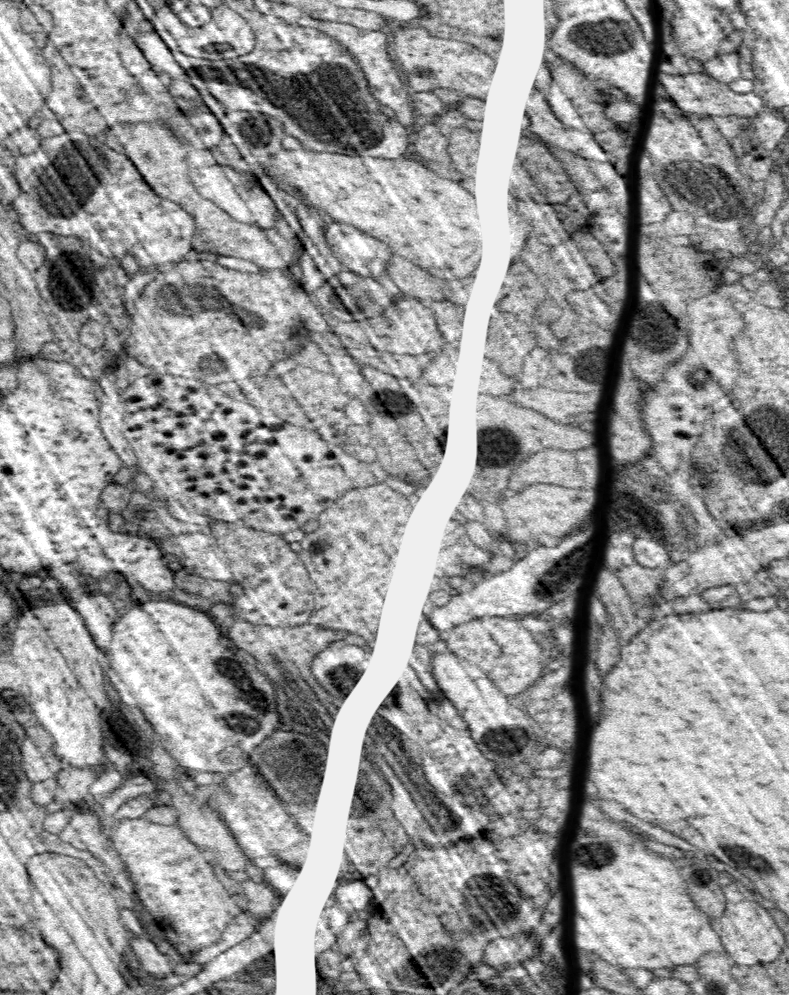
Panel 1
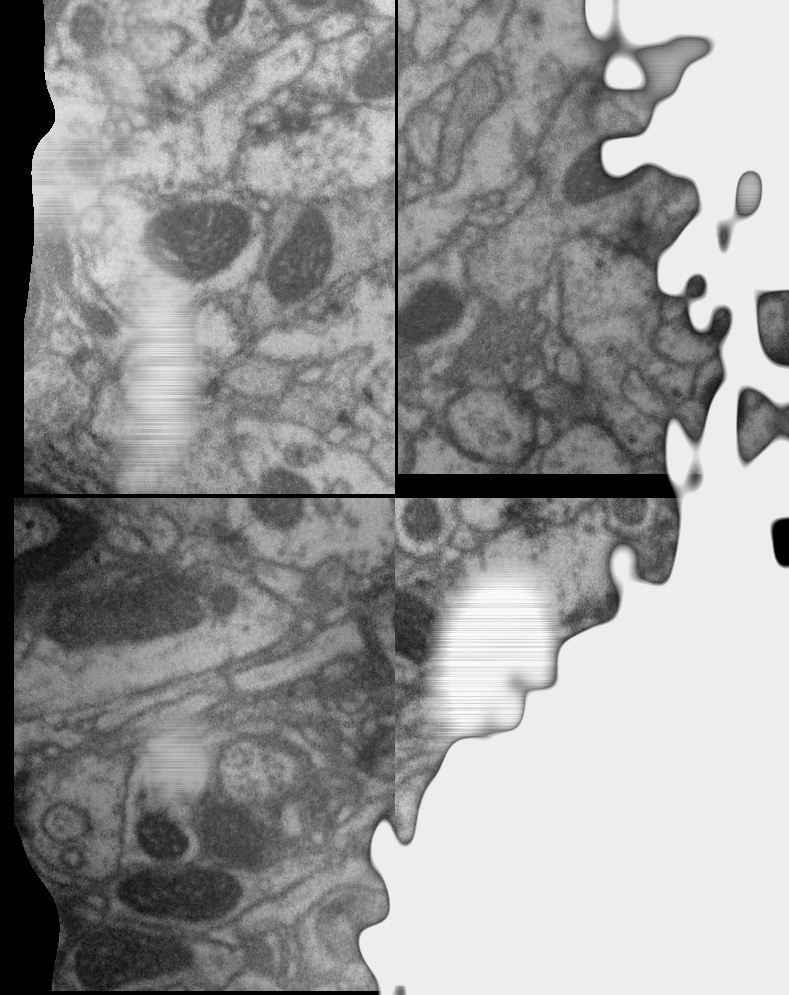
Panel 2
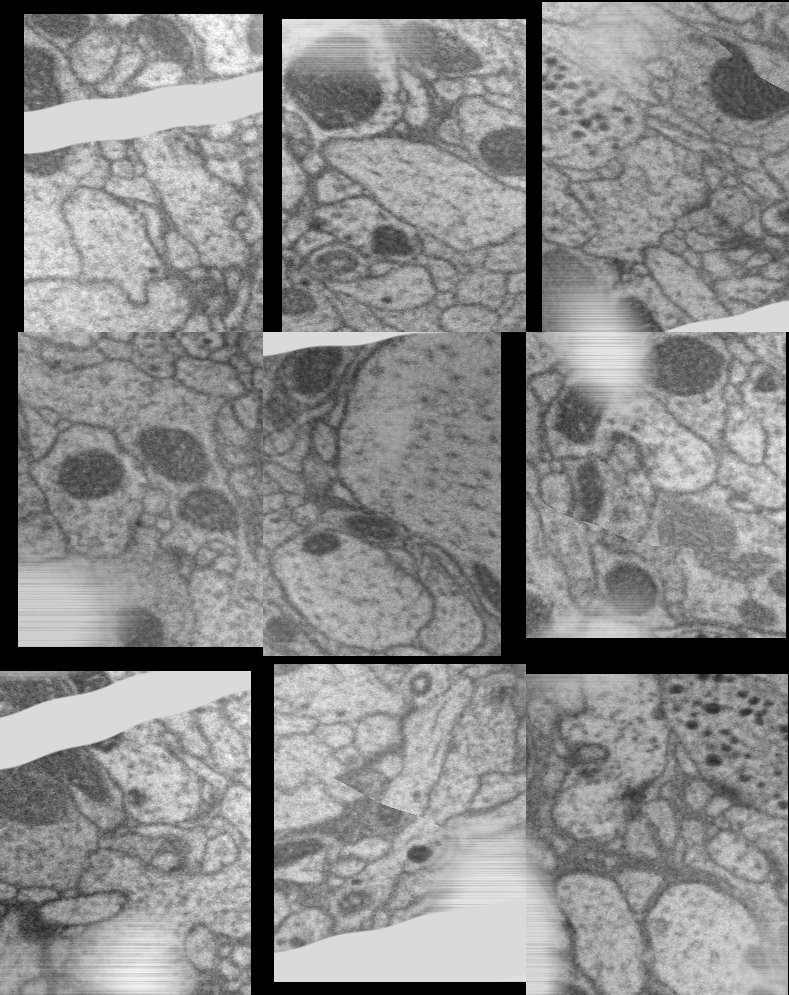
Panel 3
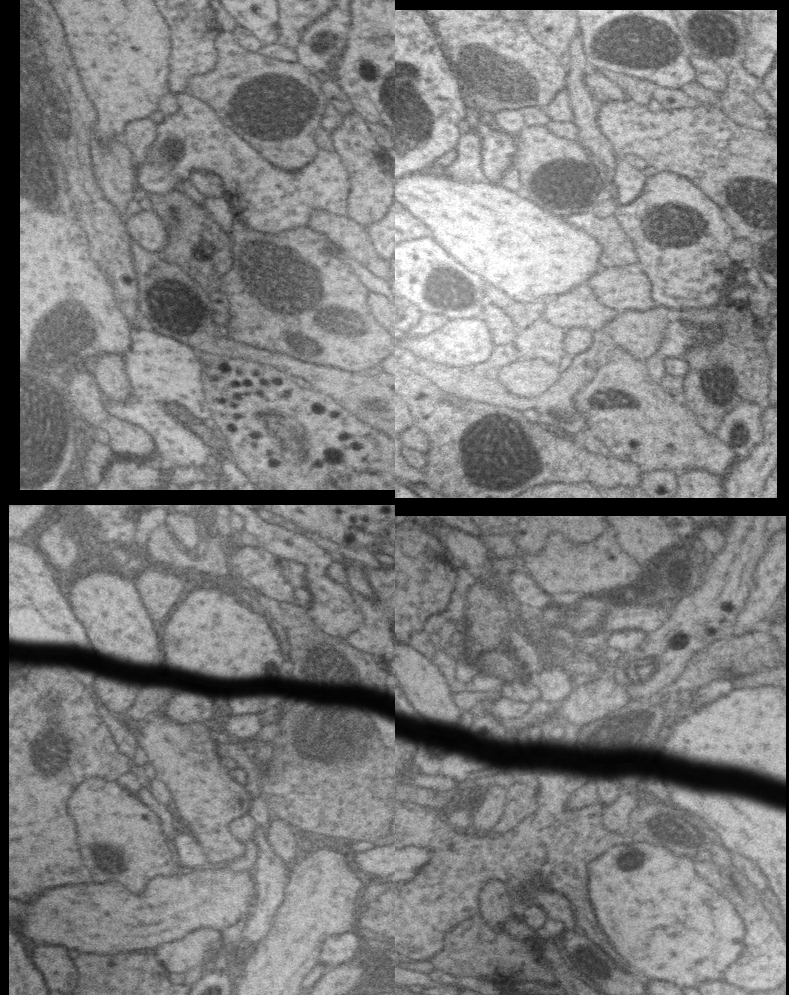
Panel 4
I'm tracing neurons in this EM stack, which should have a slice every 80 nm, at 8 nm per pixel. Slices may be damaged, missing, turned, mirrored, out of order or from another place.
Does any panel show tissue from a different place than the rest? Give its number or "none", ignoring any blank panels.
2

